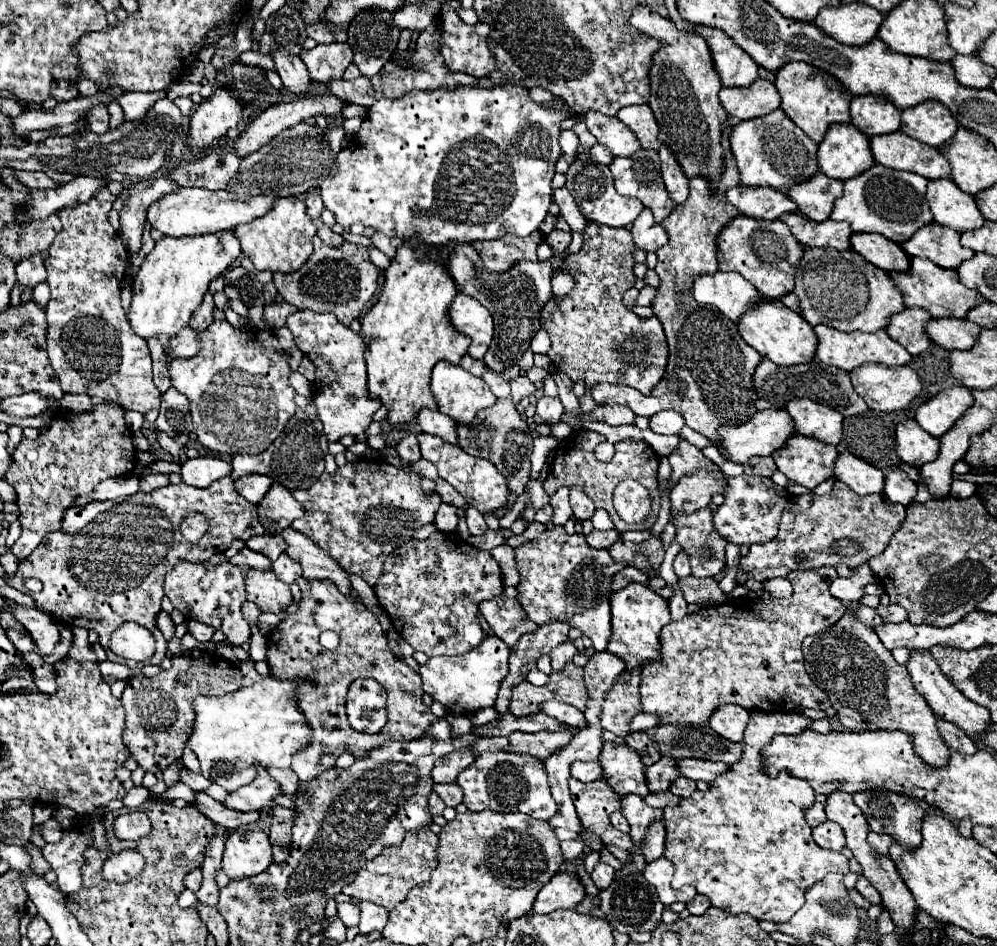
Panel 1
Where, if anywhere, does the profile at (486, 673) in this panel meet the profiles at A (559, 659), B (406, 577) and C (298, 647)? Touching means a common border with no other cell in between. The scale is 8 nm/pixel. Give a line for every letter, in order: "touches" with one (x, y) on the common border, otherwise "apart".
A: apart
B: touches (461, 654)
C: touches (421, 682)

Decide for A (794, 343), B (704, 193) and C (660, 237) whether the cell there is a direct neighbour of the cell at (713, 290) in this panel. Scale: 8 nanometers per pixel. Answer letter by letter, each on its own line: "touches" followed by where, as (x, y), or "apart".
A: touches (748, 310)
B: touches (709, 304)
C: apart

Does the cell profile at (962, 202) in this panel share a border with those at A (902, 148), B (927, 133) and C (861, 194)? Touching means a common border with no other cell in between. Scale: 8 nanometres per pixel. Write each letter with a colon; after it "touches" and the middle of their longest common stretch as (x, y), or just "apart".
A: touches (939, 178)
B: apart
C: touches (928, 201)

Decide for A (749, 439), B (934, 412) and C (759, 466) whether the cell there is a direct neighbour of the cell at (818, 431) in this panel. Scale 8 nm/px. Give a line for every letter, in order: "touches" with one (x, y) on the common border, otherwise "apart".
A: touches (792, 419)
B: apart
C: apart

